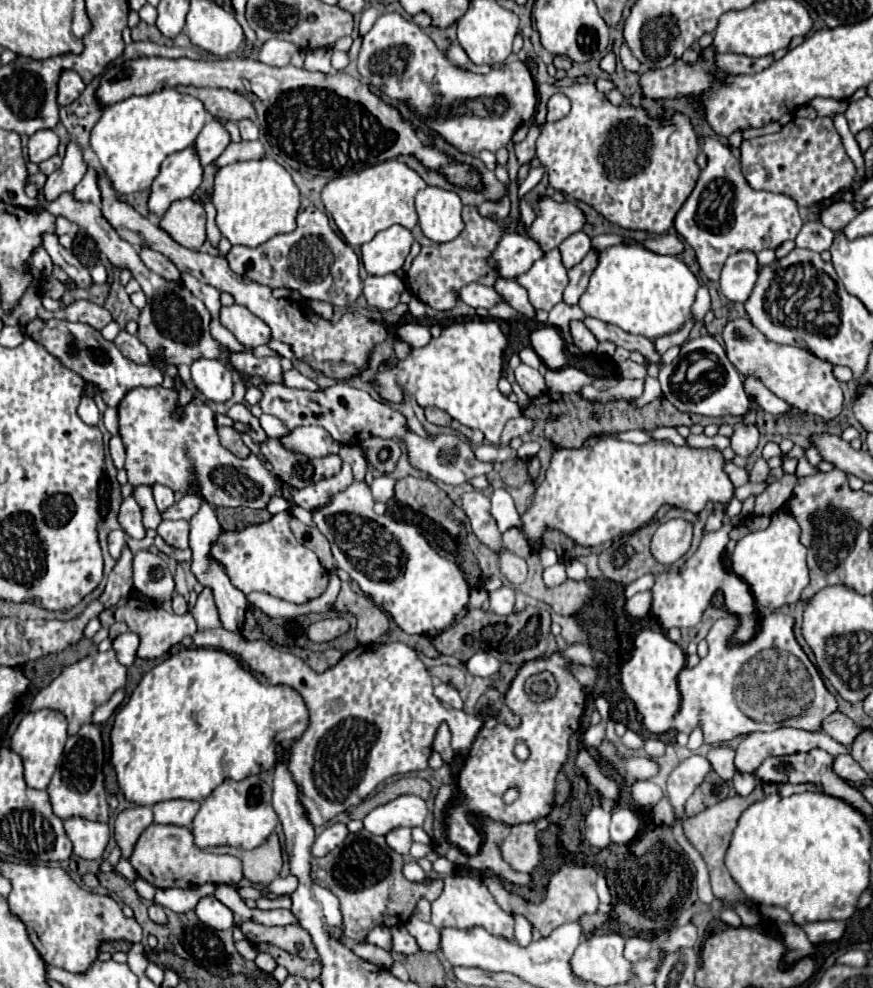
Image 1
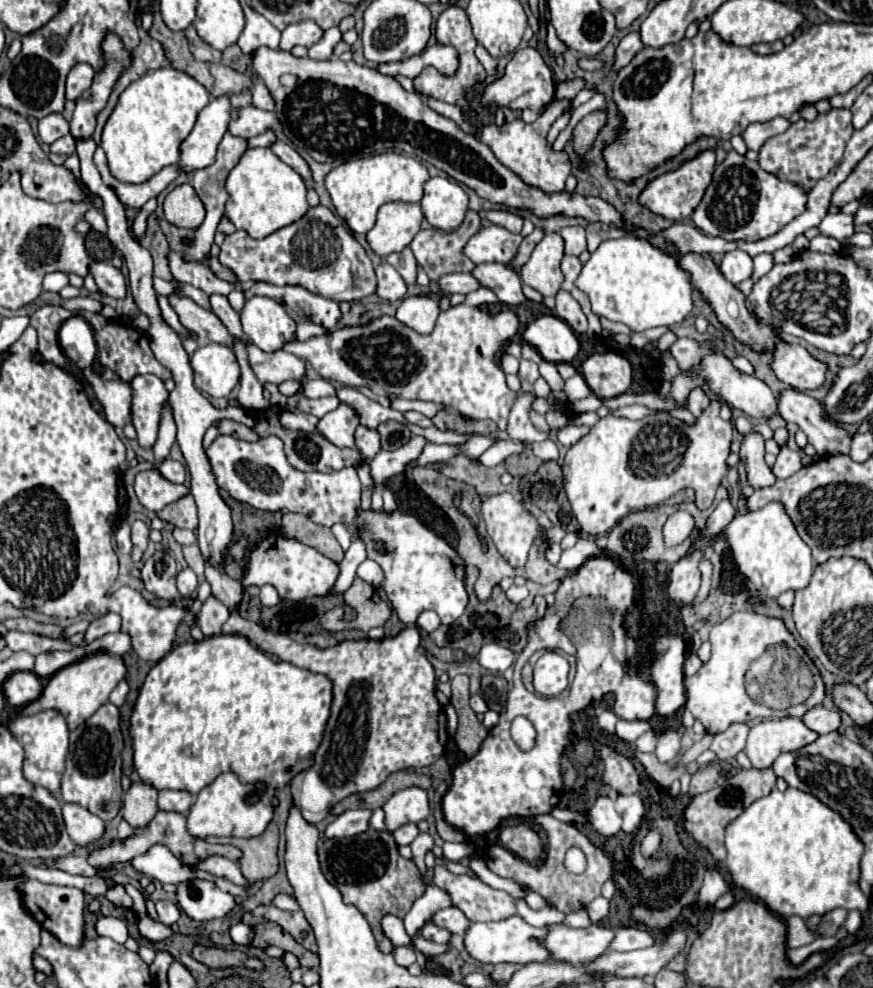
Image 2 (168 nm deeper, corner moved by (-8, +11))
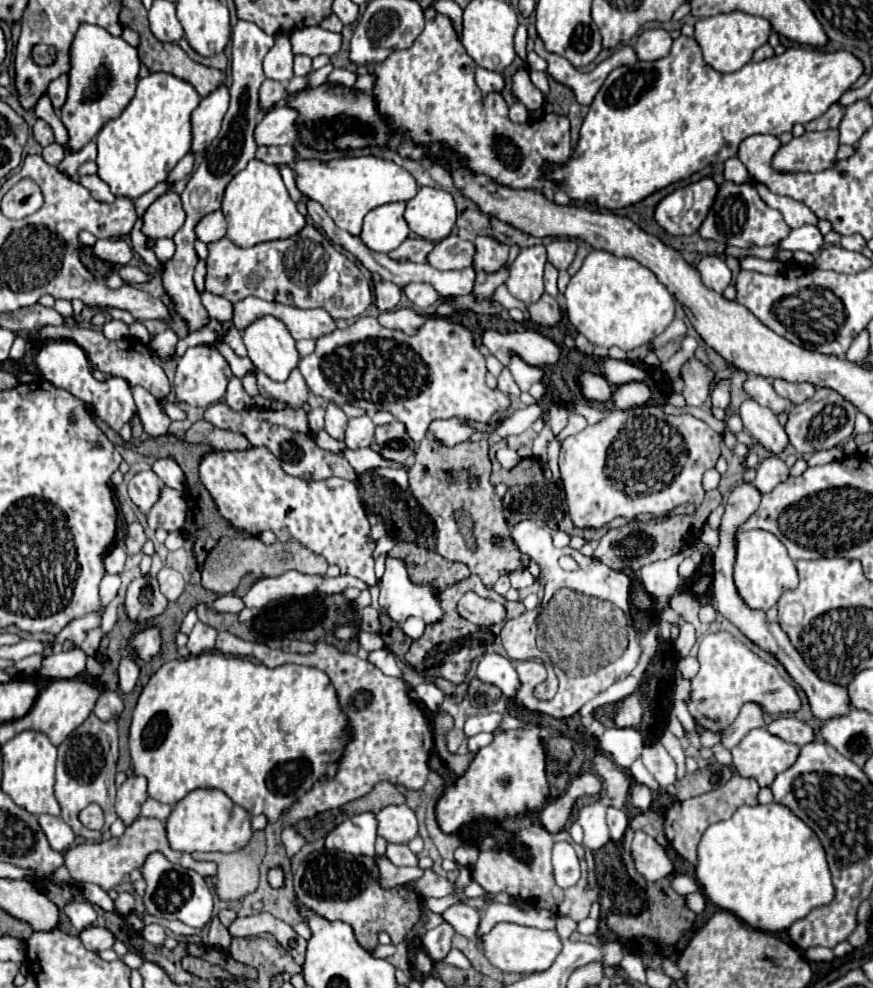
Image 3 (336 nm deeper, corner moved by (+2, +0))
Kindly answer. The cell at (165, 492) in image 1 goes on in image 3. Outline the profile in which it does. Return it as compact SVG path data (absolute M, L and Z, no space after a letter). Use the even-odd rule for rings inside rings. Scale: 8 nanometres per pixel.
M158 458L154 464L152 464L152 470L158 474L158 478L170 486L170 488L176 488L176 490L184 490L184 472L182 468L176 464L176 460L172 458Z

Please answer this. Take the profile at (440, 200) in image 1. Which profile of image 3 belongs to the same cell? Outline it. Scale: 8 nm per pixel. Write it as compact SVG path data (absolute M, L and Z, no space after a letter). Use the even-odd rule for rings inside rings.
M420 188L418 194L406 202L404 220L416 236L438 242L454 228L456 204L452 196L440 188Z

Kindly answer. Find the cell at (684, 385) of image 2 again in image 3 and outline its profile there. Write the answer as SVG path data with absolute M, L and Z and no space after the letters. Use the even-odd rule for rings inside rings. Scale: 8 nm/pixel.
M696 358L684 364L682 368L682 380L684 380L684 392L686 406L702 406L704 400L710 396L710 382L714 374L704 364L700 364Z

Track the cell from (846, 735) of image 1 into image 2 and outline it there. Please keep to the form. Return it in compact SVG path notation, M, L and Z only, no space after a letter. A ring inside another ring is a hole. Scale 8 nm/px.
M814 707L810 709L802 721L812 729L816 731L818 735L824 735L824 733L830 733L830 731L838 731L840 729L840 713L836 709L826 709L826 707Z

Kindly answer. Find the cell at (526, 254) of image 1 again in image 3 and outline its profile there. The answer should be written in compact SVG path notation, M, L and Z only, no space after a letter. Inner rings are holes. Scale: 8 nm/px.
M456 234L446 236L444 240L436 242L430 256L426 256L428 264L438 270L458 270L472 266L474 258L474 244L460 240Z

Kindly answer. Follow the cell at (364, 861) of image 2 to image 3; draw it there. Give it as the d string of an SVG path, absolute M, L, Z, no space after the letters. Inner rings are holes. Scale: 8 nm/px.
M306 844L294 856L294 894L298 904L318 912L318 916L334 922L342 920L352 926L358 944L366 950L378 946L378 934L386 932L392 944L400 944L420 920L420 898L410 886L396 886L392 890L380 888L380 874L374 858L350 856L346 852L328 850L320 844Z

